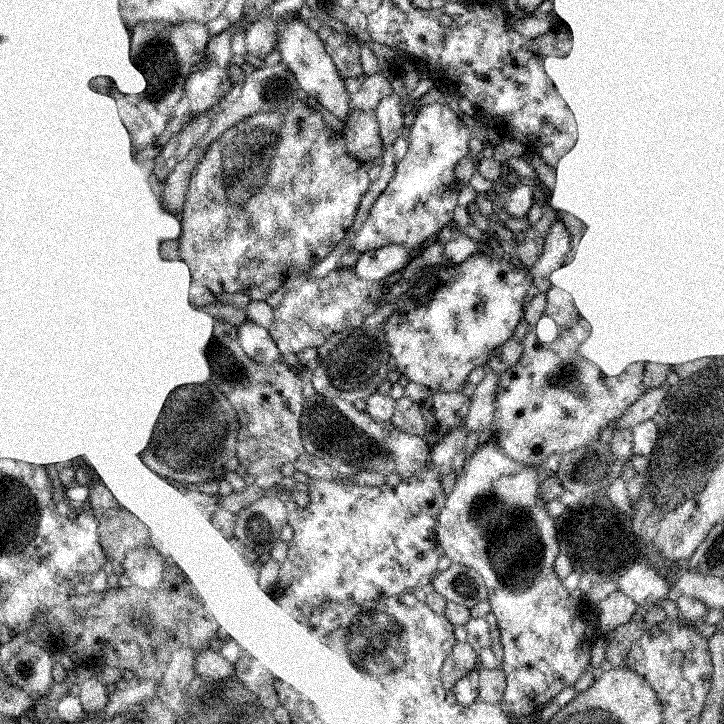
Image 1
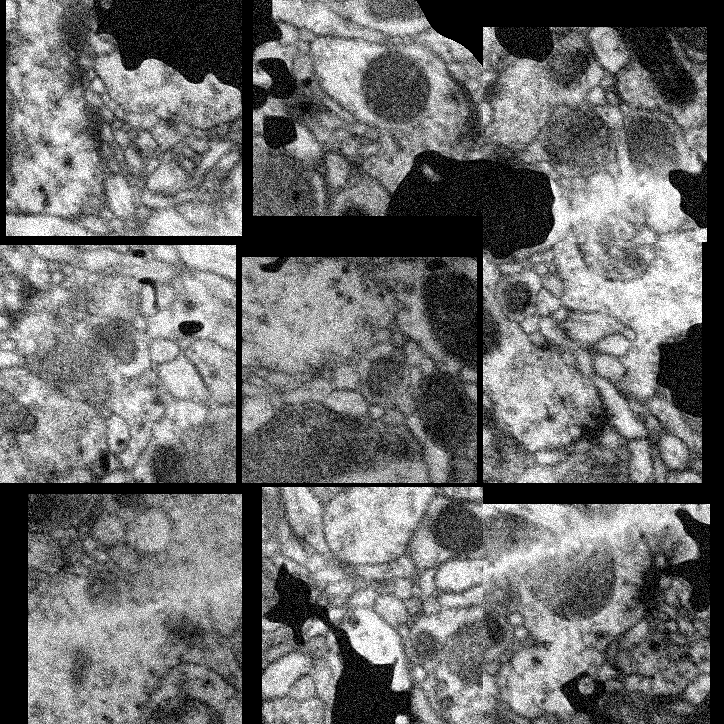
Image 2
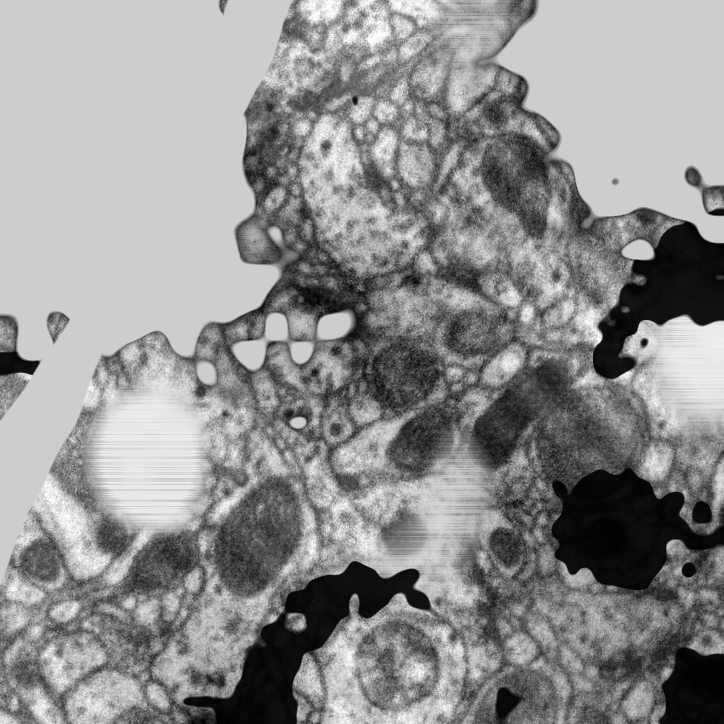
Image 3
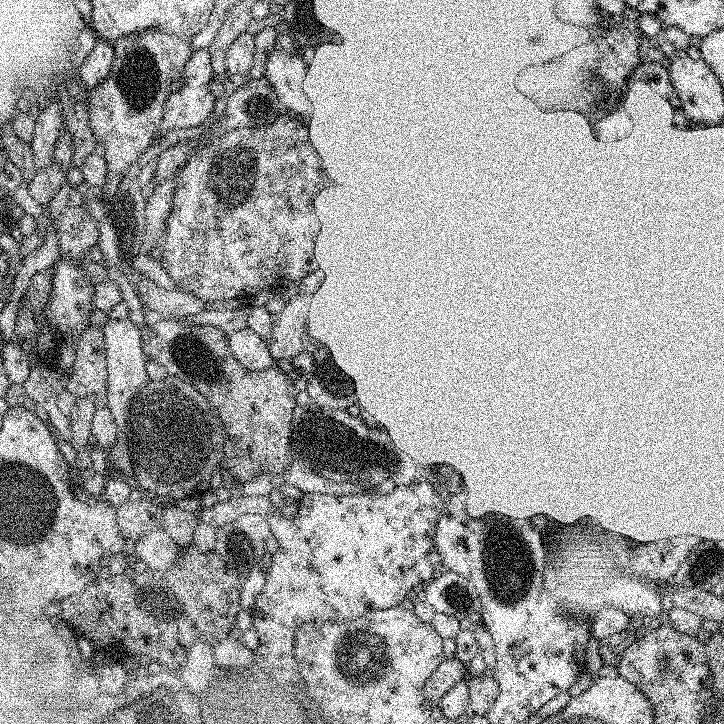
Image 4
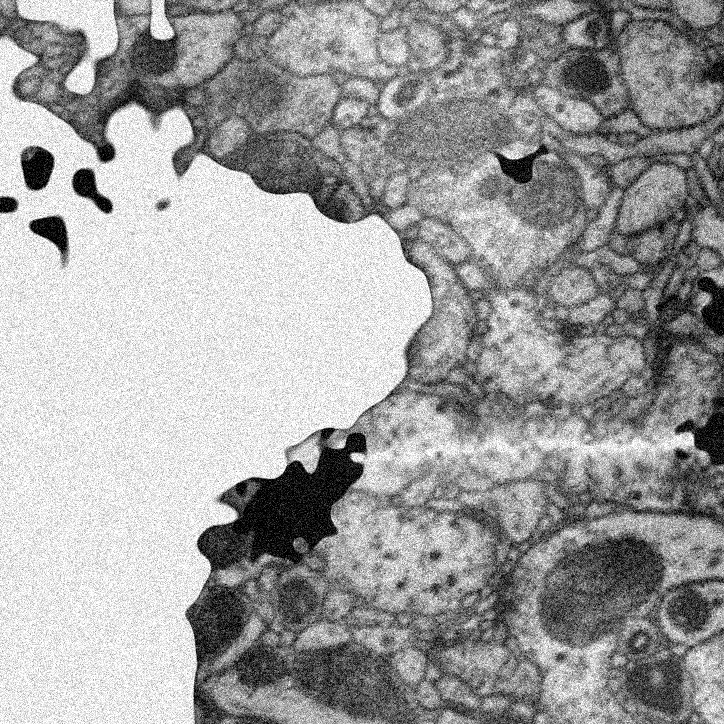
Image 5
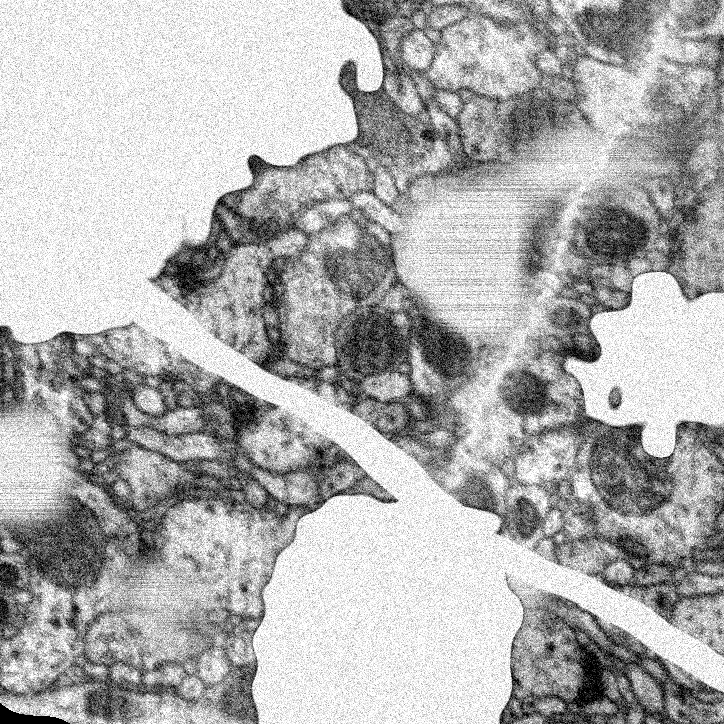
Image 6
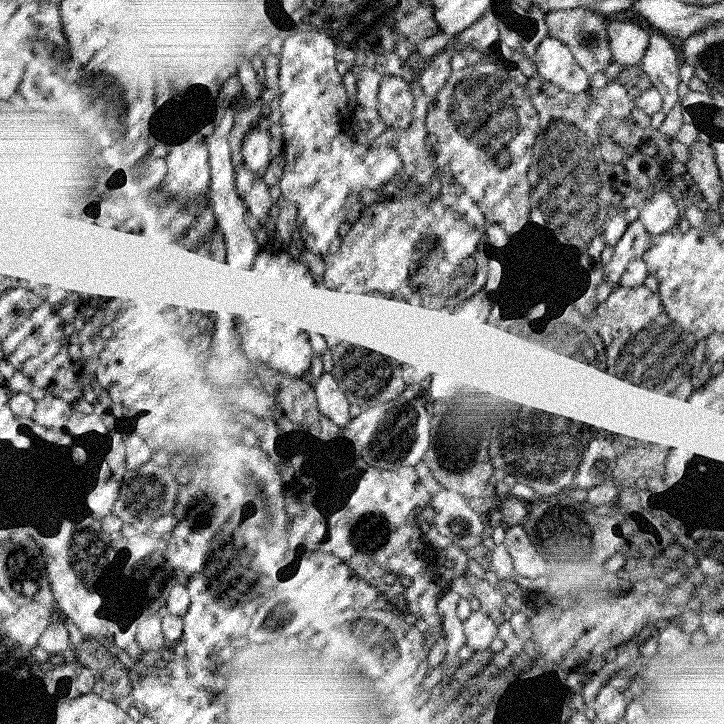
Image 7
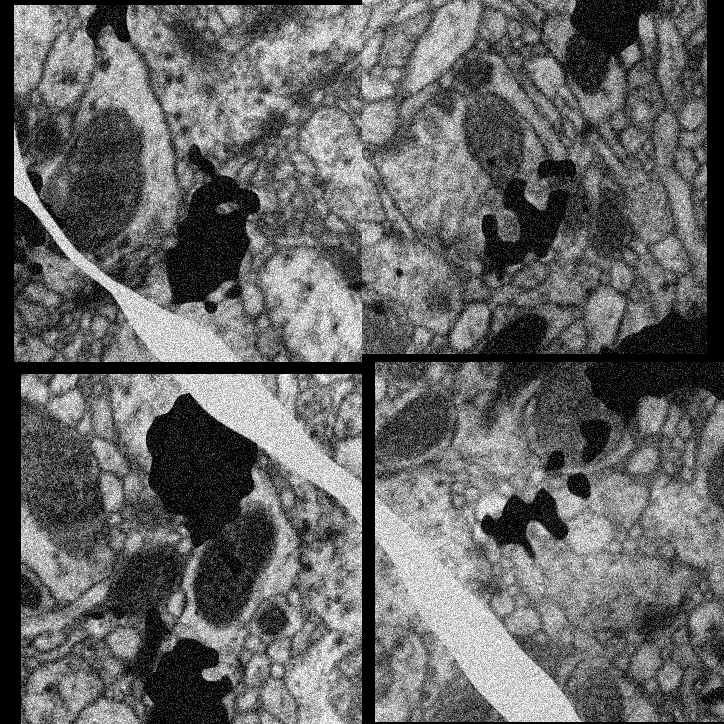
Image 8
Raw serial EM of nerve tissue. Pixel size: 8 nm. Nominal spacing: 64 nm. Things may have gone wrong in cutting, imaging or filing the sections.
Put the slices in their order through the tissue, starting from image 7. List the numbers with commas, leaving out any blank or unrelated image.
7, 6, 5, 3, 2, 8, 1, 4

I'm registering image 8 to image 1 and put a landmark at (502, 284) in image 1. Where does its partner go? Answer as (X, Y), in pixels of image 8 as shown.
(284, 268)

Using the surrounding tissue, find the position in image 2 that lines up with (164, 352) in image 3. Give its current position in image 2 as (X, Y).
(257, 320)

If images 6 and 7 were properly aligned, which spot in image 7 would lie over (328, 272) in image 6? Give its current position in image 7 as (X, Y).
(418, 248)

